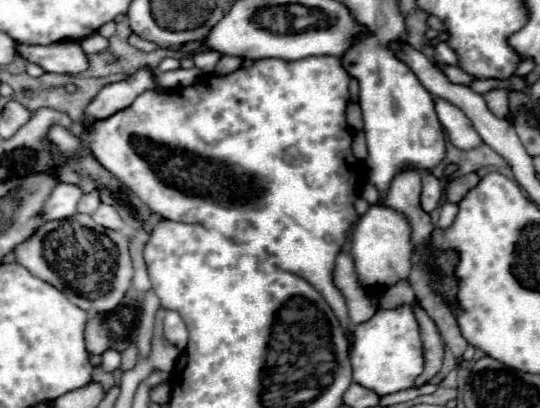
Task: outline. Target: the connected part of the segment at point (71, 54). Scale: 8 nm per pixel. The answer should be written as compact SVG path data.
M16 42L16 46L22 50L22 58L38 64L46 72L78 74L88 66L86 54L74 42L54 42L54 46L30 46Z

